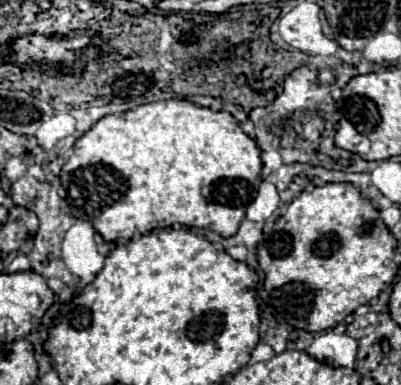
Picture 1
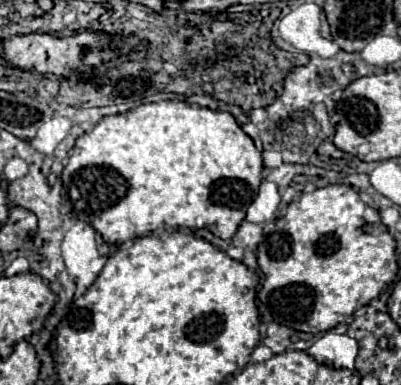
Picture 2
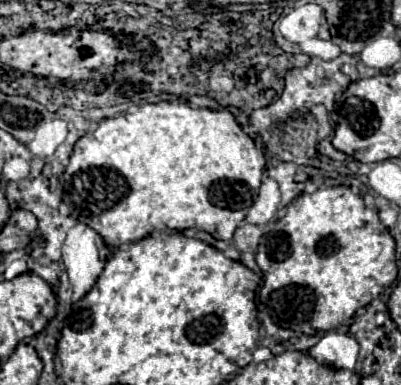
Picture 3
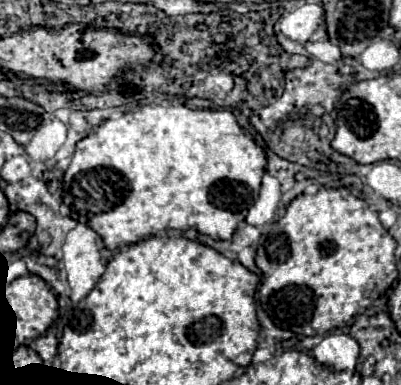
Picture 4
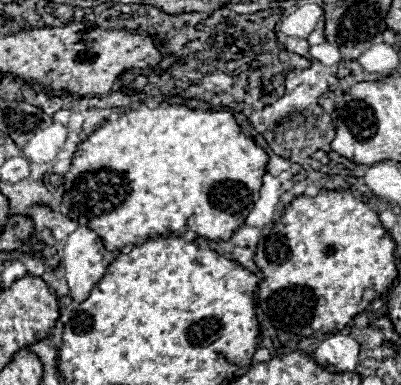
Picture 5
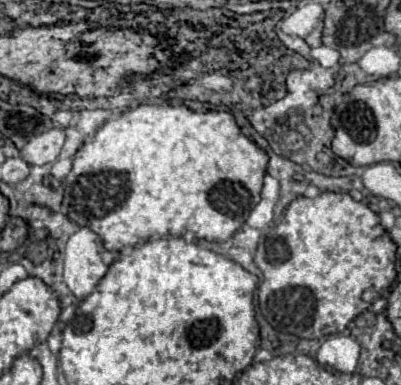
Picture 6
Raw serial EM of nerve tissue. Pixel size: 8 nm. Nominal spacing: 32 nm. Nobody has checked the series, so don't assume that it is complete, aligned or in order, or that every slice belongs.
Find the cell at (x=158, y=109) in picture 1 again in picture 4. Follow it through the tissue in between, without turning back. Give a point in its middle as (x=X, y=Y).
(x=164, y=169)

